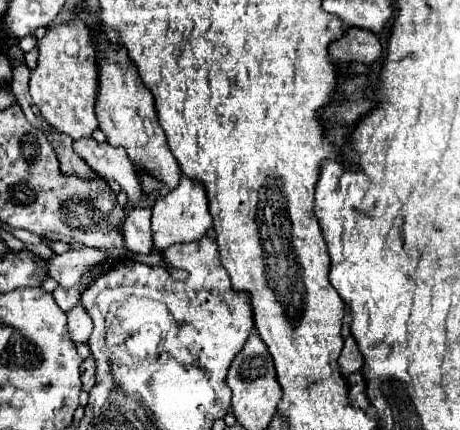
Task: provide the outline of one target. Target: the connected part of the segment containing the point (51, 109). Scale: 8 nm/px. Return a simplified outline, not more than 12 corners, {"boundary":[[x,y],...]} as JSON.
{"boundary":[[82,19],[38,41],[30,95],[44,121],[92,137],[96,49]]}

